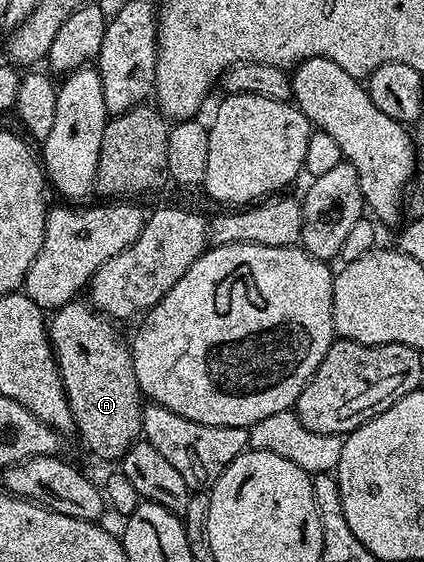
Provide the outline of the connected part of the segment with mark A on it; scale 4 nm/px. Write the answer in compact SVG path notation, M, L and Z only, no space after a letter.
M78 302L65 303L49 316L50 343L54 348L68 405L72 409L77 438L86 442L86 447L92 454L99 455L102 459L118 461L132 444L139 442L142 435L144 396L136 381L129 346L125 342L122 344L117 329L113 327L115 324L101 311L95 310L89 302Z

